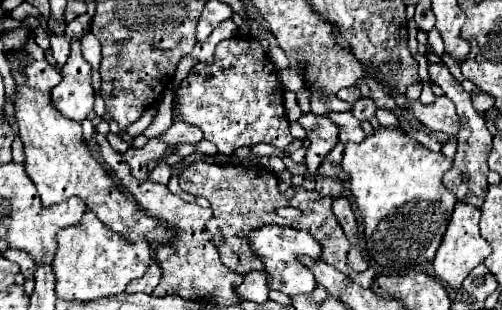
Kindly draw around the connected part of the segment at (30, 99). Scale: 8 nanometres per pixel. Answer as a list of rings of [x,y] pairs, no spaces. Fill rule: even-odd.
[[[28,40],[24,50],[32,60],[24,66],[26,82],[16,90],[16,122],[26,152],[24,168],[40,192],[42,206],[60,204],[72,196],[78,196],[108,228],[124,236],[128,242],[138,242],[144,238],[156,244],[166,240],[168,228],[140,210],[130,196],[120,192],[110,174],[90,156],[82,138],[82,126],[70,122],[52,108],[50,90],[62,80],[62,76],[46,62],[44,50],[34,40]]]

